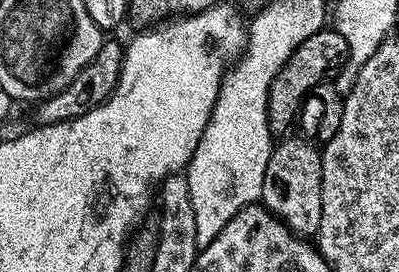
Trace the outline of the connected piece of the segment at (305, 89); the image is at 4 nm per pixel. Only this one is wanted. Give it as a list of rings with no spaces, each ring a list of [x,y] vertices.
[[[324,27],[317,30],[305,43],[289,55],[287,62],[277,71],[277,79],[269,87],[269,99],[267,100],[267,114],[269,115],[269,127],[272,134],[283,135],[295,121],[303,100],[308,100],[313,87],[324,84],[332,75],[338,73],[339,69],[346,63],[347,47],[345,37],[338,33],[334,27]]]

